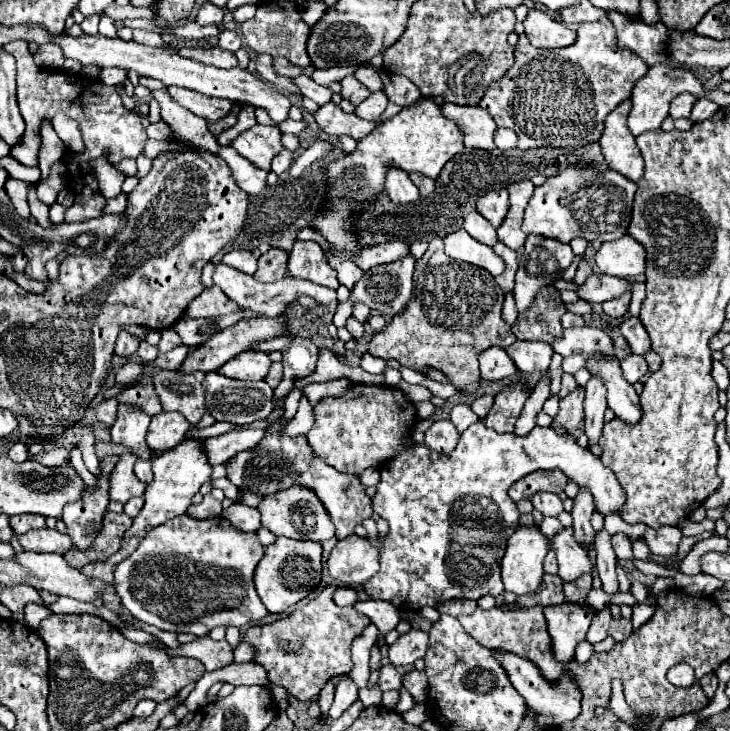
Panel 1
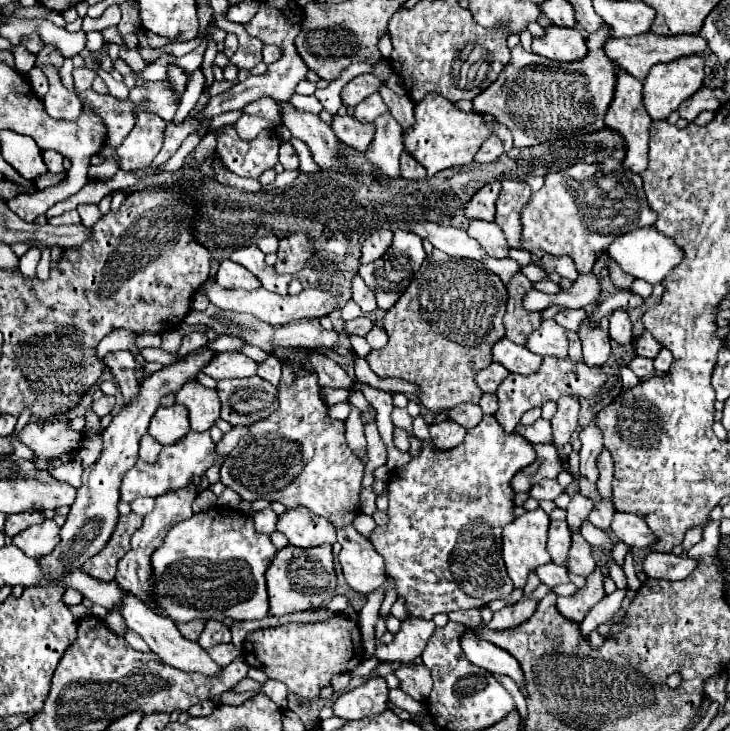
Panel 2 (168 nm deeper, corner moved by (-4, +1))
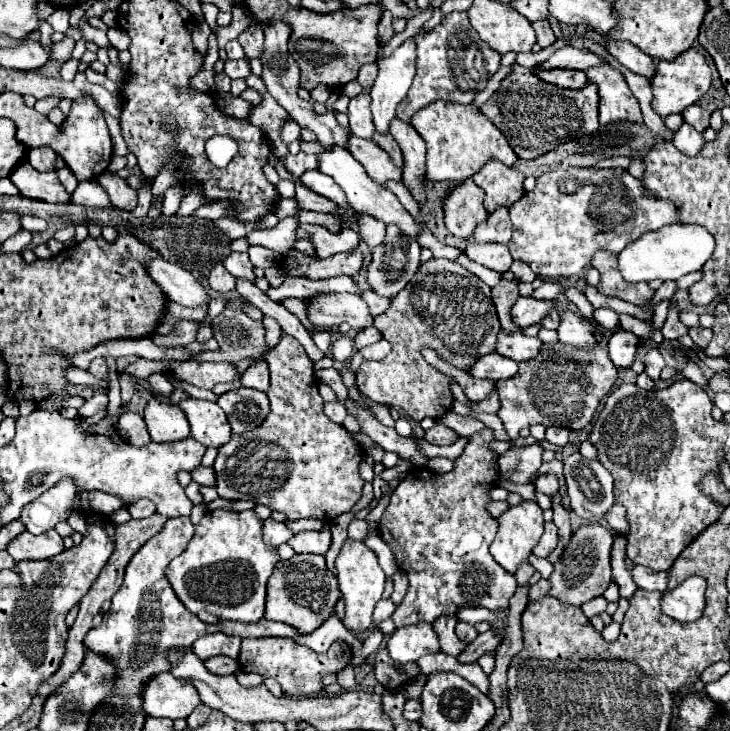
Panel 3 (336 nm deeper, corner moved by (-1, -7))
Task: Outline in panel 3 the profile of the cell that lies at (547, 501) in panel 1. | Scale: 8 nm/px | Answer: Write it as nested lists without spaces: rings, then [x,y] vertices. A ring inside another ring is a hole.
[[[543,474],[537,478],[535,482],[535,488],[547,496],[553,496],[557,490],[559,490],[559,484],[557,484],[557,476],[555,474]]]

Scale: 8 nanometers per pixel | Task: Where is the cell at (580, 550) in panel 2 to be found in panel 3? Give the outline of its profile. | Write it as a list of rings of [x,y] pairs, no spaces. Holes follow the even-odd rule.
[[[555,494],[551,498],[551,508],[553,508],[553,524],[559,528],[559,540],[557,540],[557,546],[555,546],[555,552],[551,552],[547,556],[549,562],[555,562],[559,560],[559,556],[563,554],[563,548],[567,546],[567,540],[571,538],[571,522],[569,522],[569,512],[565,510],[563,502],[561,502],[561,496]]]

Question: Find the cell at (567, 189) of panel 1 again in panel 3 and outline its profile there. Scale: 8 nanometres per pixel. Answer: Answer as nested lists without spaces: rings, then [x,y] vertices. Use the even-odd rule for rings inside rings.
[[[569,168],[539,176],[537,186],[531,192],[523,194],[523,198],[509,208],[509,216],[513,222],[513,236],[509,240],[509,252],[513,260],[525,262],[541,278],[581,276],[583,270],[589,266],[593,252],[597,252],[599,248],[619,254],[627,244],[635,242],[645,232],[655,232],[667,224],[679,224],[677,206],[671,200],[659,200],[647,194],[643,182],[631,178],[627,170],[595,170],[595,168]],[[563,178],[573,178],[583,184],[577,188],[575,194],[567,194],[561,184]]]

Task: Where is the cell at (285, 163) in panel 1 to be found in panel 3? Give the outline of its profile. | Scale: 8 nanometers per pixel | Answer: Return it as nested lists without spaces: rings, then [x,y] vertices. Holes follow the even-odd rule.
[[[299,152],[297,156],[287,154],[285,166],[287,166],[287,170],[289,170],[293,176],[299,178],[299,176],[305,174],[307,170],[317,170],[317,168],[319,168],[319,158],[317,158],[315,154],[305,154],[305,152]]]

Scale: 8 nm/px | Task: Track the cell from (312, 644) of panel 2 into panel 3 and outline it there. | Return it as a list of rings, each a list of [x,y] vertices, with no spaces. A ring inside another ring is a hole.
[[[243,638],[239,666],[243,672],[255,672],[263,678],[275,678],[281,684],[285,696],[315,696],[321,692],[321,680],[325,674],[337,674],[351,662],[351,648],[345,642],[333,642],[325,654],[317,654],[311,648],[295,644],[291,638]]]

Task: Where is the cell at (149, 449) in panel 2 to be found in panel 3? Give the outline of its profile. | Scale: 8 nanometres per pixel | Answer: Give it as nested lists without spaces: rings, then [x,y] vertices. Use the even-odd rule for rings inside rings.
[[[135,412],[121,414],[121,418],[119,418],[119,434],[123,436],[123,440],[127,440],[129,444],[135,444],[139,448],[147,446],[151,442],[143,416],[135,414]]]

